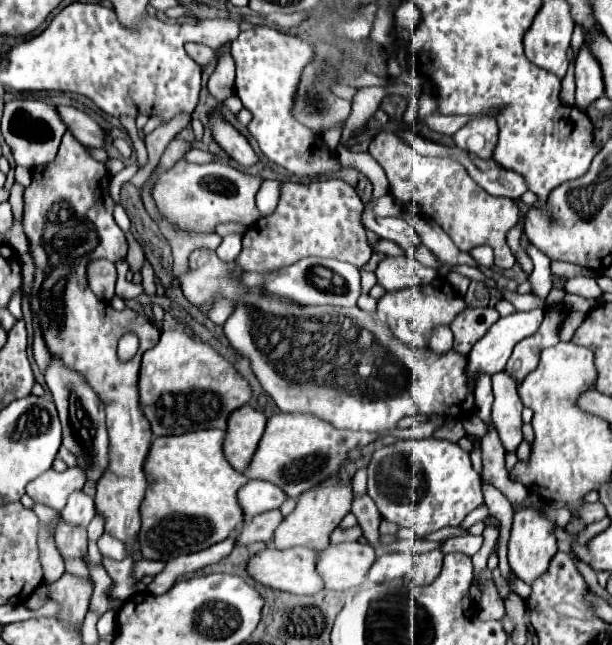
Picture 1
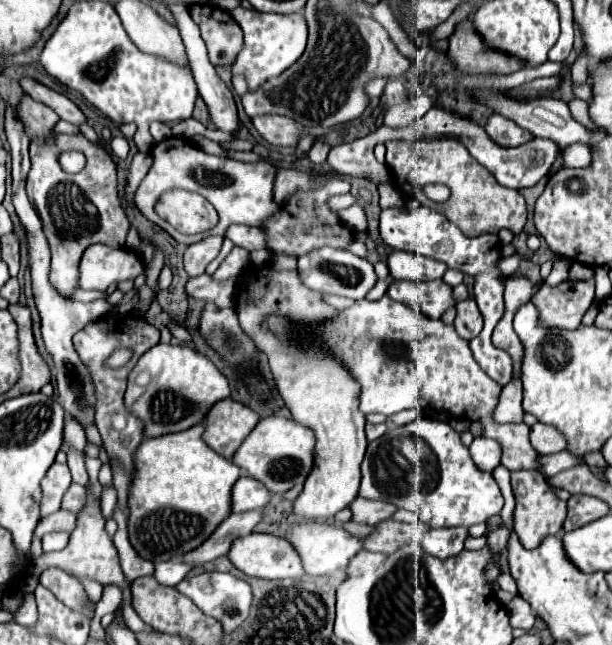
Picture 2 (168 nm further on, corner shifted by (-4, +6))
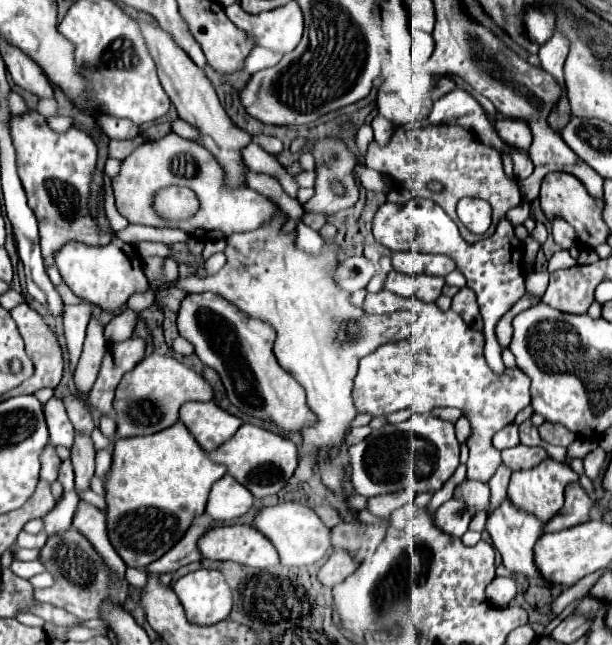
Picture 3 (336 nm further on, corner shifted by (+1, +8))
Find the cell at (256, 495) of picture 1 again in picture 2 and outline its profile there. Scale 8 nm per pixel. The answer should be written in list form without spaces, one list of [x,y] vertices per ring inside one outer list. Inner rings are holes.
[[[241,475],[235,481],[235,487],[231,489],[231,513],[263,509],[269,503],[269,499],[271,493],[267,493],[265,485],[259,485],[259,481]]]

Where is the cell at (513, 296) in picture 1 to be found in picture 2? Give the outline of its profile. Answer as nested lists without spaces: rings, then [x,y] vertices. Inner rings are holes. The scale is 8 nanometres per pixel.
[[[555,257],[553,263],[555,263],[555,265],[553,265],[553,271],[551,271],[551,275],[545,279],[545,283],[549,283],[549,285],[557,285],[557,283],[569,279],[569,263],[571,263],[571,259]]]

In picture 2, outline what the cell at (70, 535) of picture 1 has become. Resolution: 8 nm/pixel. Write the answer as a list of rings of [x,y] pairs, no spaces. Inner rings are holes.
[[[71,483],[71,487],[67,489],[67,493],[63,495],[63,509],[69,509],[73,513],[79,513],[83,507],[83,499],[85,499],[85,487],[79,483]]]

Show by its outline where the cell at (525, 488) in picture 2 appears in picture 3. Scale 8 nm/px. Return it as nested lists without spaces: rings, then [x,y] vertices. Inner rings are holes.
[[[548,459],[548,461],[542,461],[534,469],[514,471],[512,479],[510,479],[510,487],[508,487],[508,499],[520,511],[526,511],[526,513],[538,517],[542,523],[548,523],[562,509],[564,489],[570,481],[578,481],[578,475],[570,467],[566,467],[564,463]]]

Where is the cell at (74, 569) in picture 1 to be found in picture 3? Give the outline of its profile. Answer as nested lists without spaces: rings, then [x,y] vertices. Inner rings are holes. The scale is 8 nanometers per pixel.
[[[66,491],[62,495],[62,499],[56,503],[56,507],[42,519],[44,521],[44,533],[56,535],[62,531],[68,531],[72,527],[72,519],[76,515],[76,507],[78,507],[78,497],[74,491]]]

